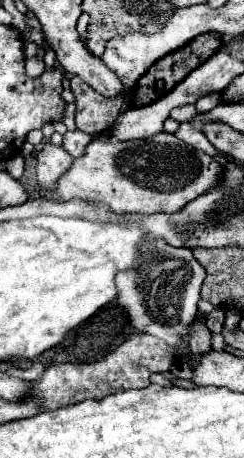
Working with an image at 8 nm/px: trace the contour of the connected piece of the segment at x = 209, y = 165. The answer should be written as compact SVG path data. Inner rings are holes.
M164 131L144 141L118 141L116 137L98 135L90 141L86 153L74 161L70 171L60 177L56 191L42 193L42 197L100 201L110 205L116 215L178 213L178 209L184 209L218 181L218 169L222 169L220 161Z

